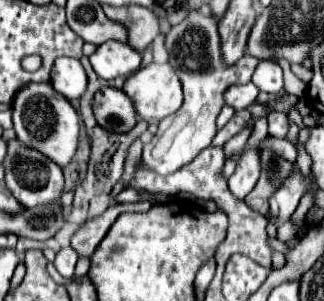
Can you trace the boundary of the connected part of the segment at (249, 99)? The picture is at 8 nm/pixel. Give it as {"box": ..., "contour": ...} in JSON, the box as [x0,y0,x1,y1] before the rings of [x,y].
{"box":[223,83,259,111],"contour":[[[245,83],[245,85],[231,85],[223,97],[225,97],[225,105],[239,111],[245,109],[249,103],[253,103],[257,99],[257,93],[259,89],[253,83]]]}

